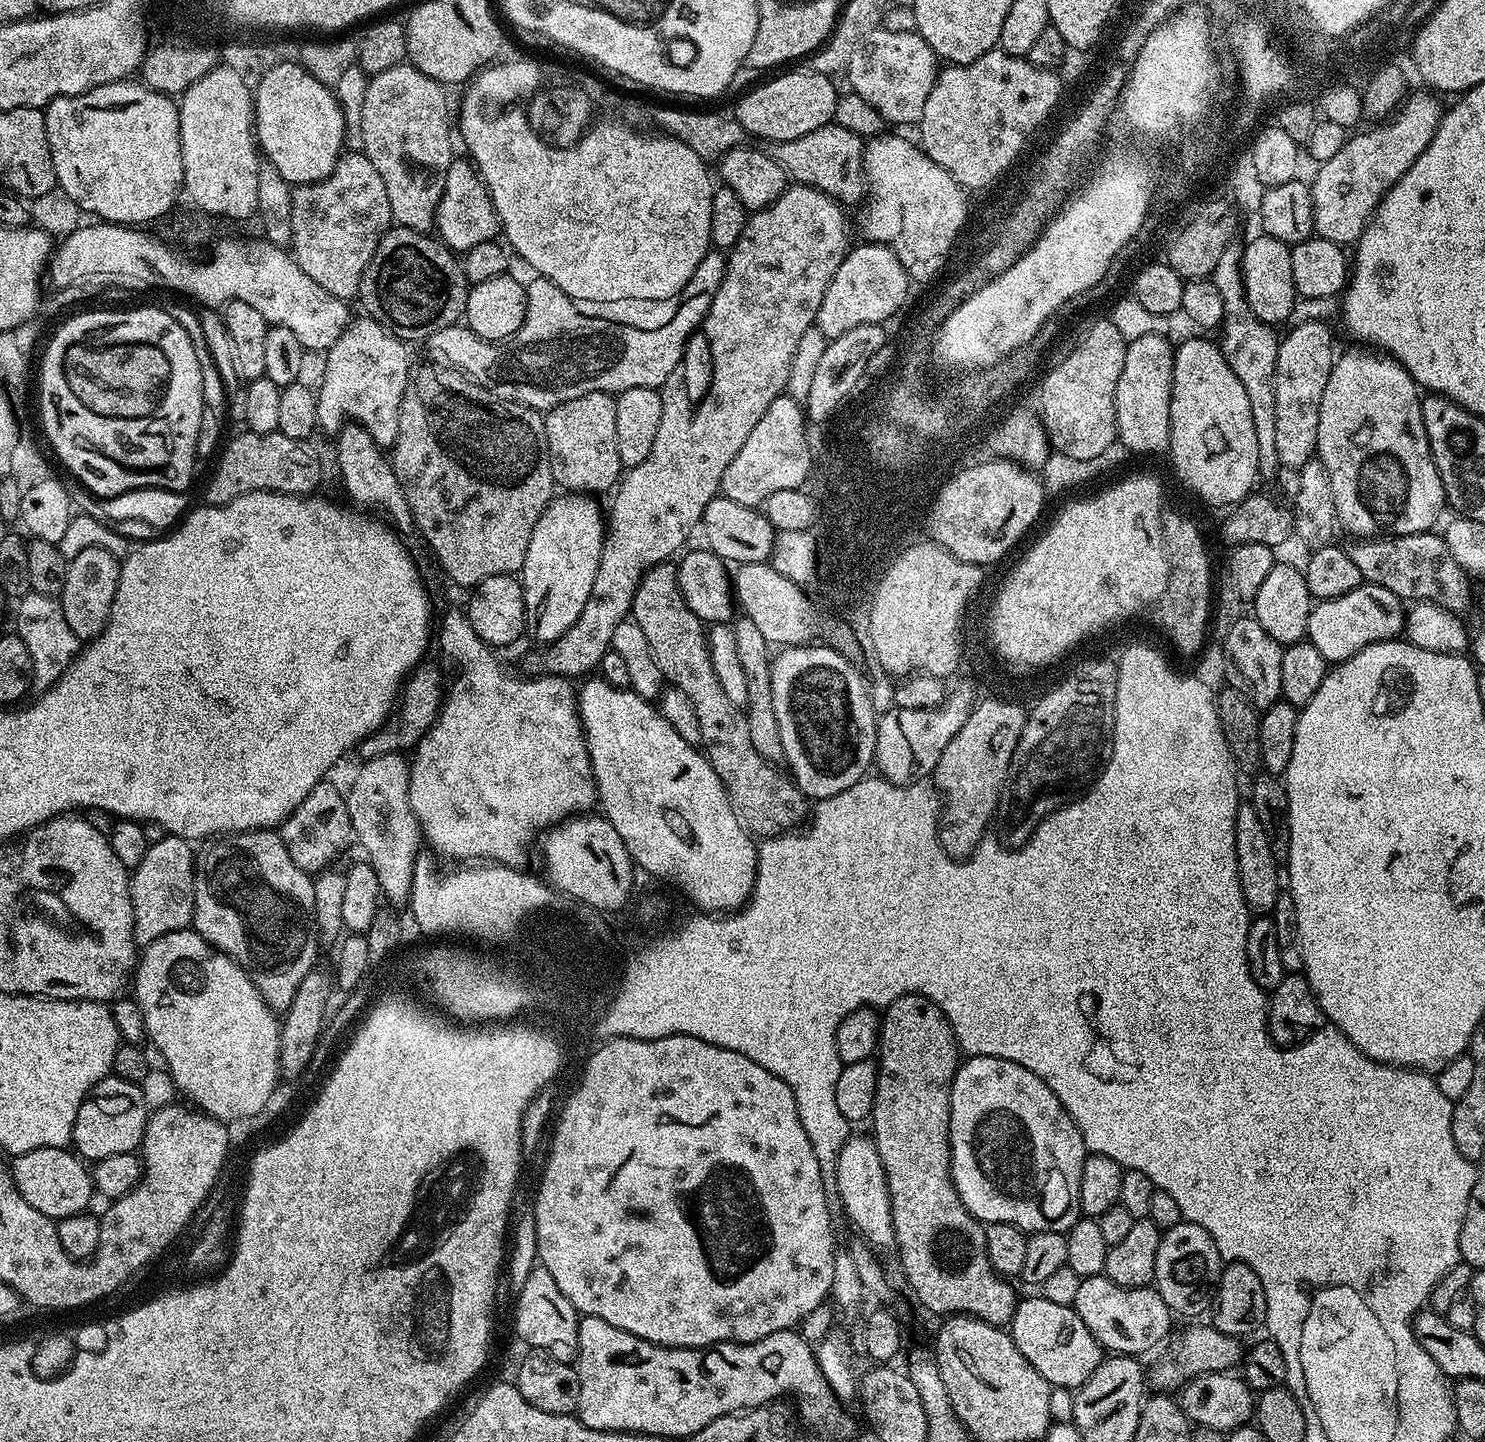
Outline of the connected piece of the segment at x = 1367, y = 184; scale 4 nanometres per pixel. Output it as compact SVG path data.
M1435 95L1411 96L1395 113L1393 124L1376 128L1373 132L1357 131L1349 135L1342 150L1315 169L1316 177L1310 180L1310 187L1314 210L1312 222L1319 239L1341 246L1355 245L1387 192L1400 181L1406 170L1410 170L1422 150L1430 146L1440 124L1442 108L1436 105Z

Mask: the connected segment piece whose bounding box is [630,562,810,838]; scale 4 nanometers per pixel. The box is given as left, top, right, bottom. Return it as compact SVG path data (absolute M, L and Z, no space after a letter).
M665 562L655 564L645 572L634 594L631 619L636 620L638 626L642 626L642 634L646 634L646 642L650 642L650 654L654 654L654 662L658 662L658 670L665 681L675 691L684 694L690 700L690 706L694 706L694 715L698 718L698 730L702 730L700 739L702 751L707 756L710 766L714 766L714 774L718 774L740 825L756 838L771 838L791 833L795 829L792 828L795 824L805 823L810 812L809 801L777 765L766 762L758 754L758 750L754 750L754 746L751 745L746 715L733 702L730 702L729 698L726 698L726 693L722 690L717 675L714 674L705 625L693 614L690 606L686 606L680 593L680 584L676 580L676 569L675 563Z

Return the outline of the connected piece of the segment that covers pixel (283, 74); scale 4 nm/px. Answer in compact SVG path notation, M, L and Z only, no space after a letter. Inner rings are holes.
M299 62L274 66L255 83L254 135L263 159L272 163L291 186L324 180L342 155L344 112L332 97L333 89L312 77Z

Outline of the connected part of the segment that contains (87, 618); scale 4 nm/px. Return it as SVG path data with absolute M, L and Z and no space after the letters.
M87 548L71 557L66 570L66 586L62 586L58 597L62 611L66 614L67 625L80 642L95 640L105 628L114 606L118 590L121 561L101 548Z

